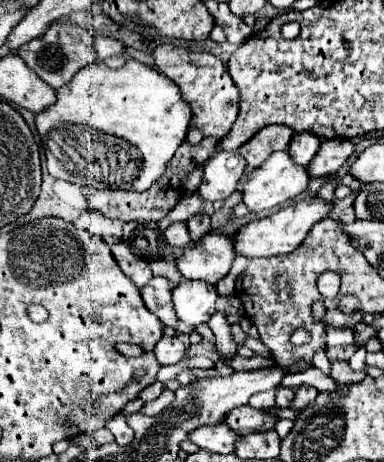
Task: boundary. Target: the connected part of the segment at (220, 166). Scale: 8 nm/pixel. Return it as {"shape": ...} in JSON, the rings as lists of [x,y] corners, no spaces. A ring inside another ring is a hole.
{"shape":[[[219,151],[215,153],[203,169],[203,183],[199,195],[205,201],[227,199],[237,191],[239,179],[243,177],[247,161],[237,151]]]}

